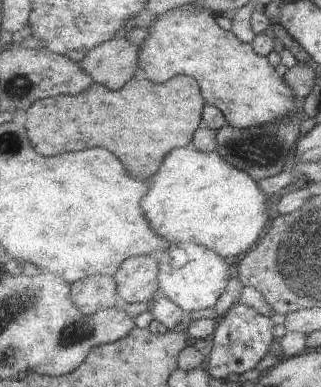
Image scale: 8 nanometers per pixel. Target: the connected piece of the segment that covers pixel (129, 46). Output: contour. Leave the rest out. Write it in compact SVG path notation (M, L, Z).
M125 37L113 38L88 51L80 65L95 82L109 90L121 90L139 68L140 46Z

